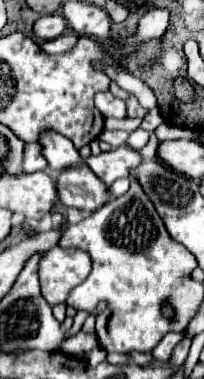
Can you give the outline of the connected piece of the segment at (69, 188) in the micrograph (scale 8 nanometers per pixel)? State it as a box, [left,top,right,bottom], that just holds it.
[58,165,108,211]

